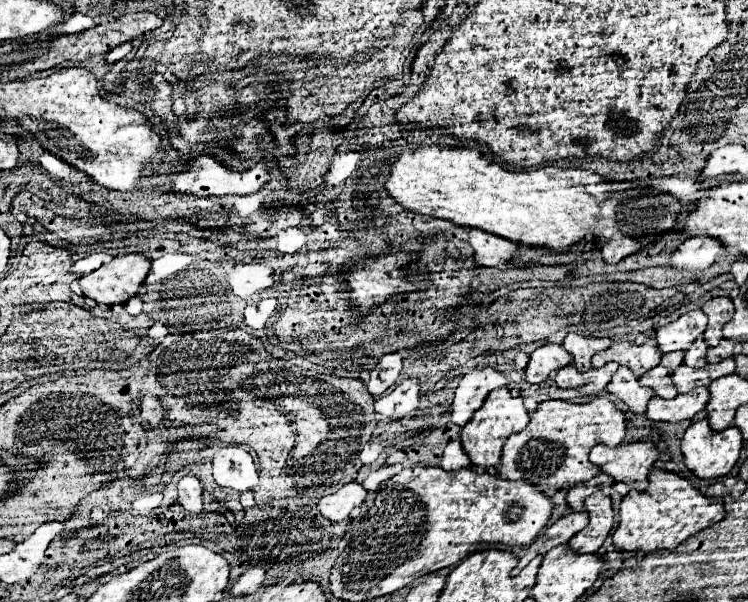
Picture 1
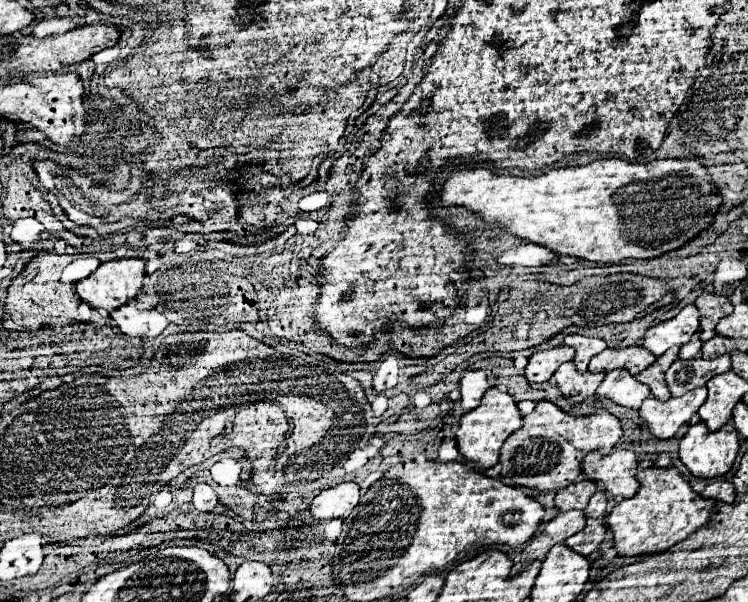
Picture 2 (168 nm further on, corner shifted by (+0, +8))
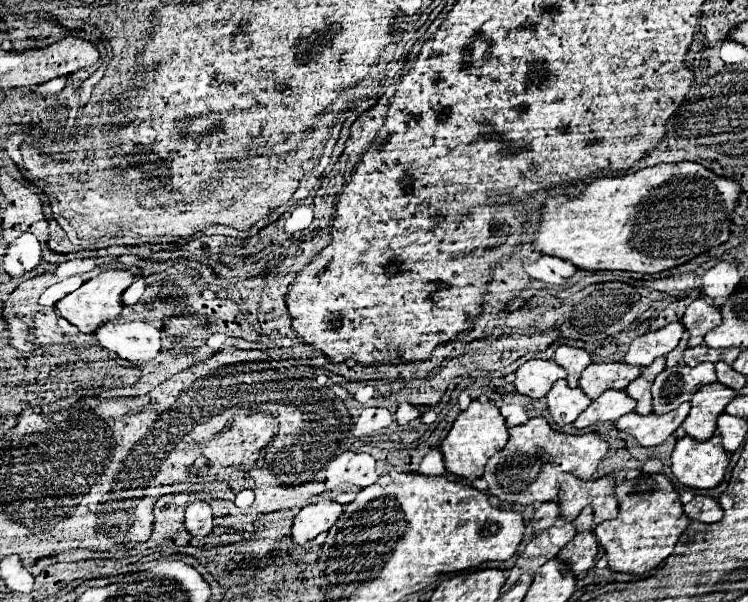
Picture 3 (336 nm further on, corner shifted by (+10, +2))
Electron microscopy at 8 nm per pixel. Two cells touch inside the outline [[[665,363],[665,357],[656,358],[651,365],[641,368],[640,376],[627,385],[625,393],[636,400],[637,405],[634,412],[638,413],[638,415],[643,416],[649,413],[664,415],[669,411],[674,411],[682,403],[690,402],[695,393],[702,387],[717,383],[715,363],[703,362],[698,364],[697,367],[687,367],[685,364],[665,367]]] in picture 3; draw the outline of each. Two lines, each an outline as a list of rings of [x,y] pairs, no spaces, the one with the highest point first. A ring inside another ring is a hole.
[[[665,357],[656,358],[651,365],[648,365],[646,368],[641,368],[640,376],[627,385],[625,393],[636,400],[637,405],[634,412],[638,413],[638,415],[643,416],[652,413],[652,382],[663,371],[665,363]]]
[[[715,363],[665,367],[652,382],[652,413],[664,415],[674,411],[682,403],[690,402],[699,389],[712,383],[717,383]]]

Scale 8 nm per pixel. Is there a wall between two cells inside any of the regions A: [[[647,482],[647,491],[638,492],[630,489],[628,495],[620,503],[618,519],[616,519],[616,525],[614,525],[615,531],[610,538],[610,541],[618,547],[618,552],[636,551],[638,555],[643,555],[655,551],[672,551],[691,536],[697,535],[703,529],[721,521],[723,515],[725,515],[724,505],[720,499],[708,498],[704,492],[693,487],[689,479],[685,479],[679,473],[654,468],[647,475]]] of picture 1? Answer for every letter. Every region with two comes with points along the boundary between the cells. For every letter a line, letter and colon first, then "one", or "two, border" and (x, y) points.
A: one

